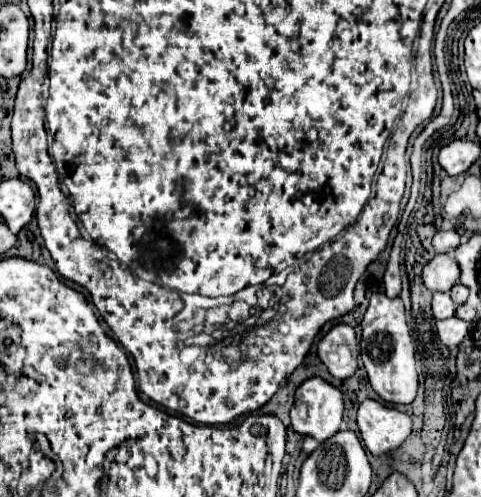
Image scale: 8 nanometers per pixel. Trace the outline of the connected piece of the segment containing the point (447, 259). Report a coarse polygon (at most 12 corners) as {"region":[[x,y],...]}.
{"region":[[436,255],[422,271],[430,291],[450,291],[460,277],[452,255]]}

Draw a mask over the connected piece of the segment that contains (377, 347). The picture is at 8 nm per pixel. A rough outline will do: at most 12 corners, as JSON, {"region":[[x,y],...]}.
{"region":[[374,293],[360,355],[378,397],[410,405],[416,349],[400,299]]}

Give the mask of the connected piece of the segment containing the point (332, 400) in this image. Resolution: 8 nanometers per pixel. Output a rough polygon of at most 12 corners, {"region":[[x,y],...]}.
{"region":[[312,377],[296,389],[296,433],[324,443],[340,431],[344,401]]}

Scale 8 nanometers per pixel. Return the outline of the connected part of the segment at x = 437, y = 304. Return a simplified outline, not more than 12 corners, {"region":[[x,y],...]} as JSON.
{"region":[[434,293],[436,319],[452,317],[458,305],[450,293]]}

